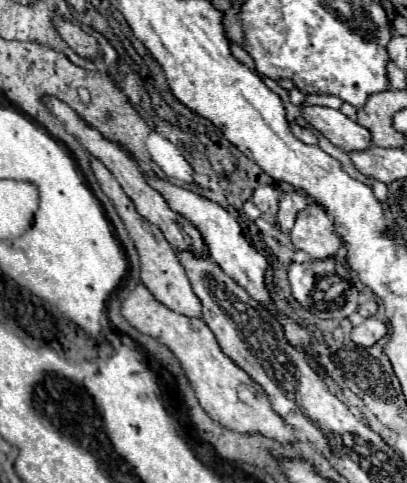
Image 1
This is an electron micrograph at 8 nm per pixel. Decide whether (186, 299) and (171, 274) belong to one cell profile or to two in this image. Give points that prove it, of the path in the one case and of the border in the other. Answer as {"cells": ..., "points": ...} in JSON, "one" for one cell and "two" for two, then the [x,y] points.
{"cells":"one","points":[[183,285]]}

